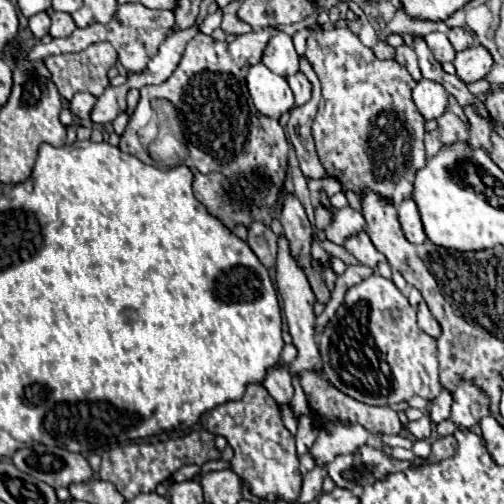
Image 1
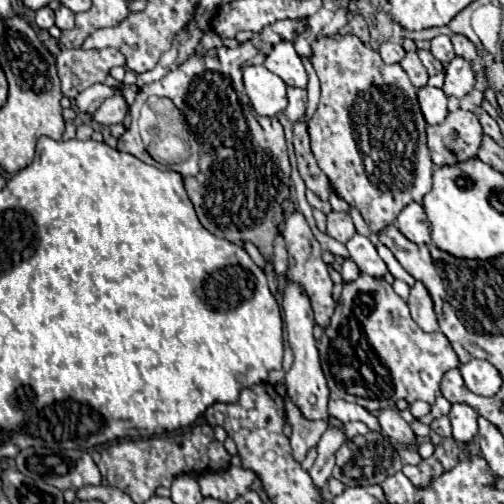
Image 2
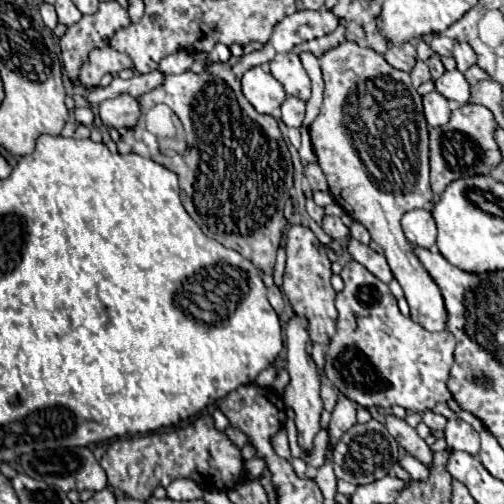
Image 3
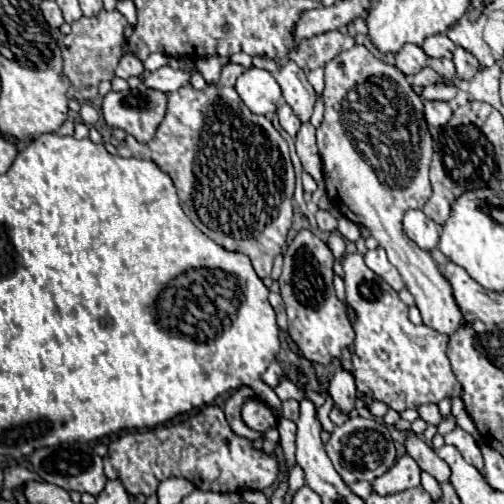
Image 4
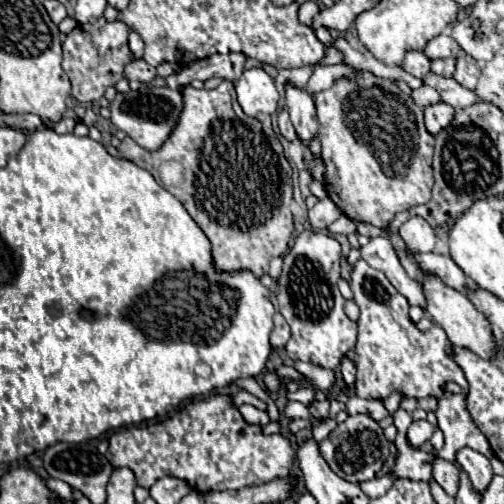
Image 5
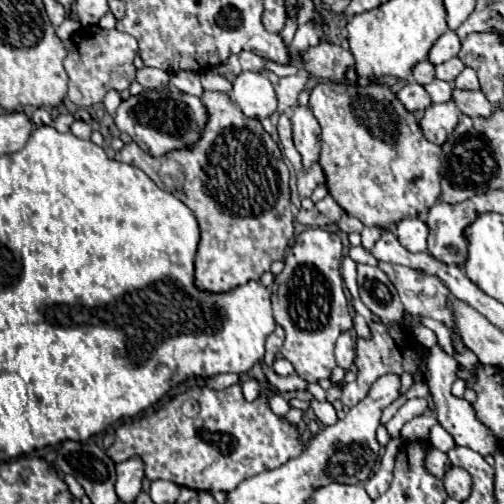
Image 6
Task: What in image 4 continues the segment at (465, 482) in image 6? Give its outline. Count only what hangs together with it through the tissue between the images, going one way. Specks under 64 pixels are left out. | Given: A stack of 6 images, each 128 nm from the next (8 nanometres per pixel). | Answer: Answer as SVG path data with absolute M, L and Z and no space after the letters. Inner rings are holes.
M408 434L404 446L406 446L406 452L416 460L416 464L418 464L424 472L432 474L438 482L446 482L446 480L450 478L450 468L448 468L448 464L446 464L442 458L438 458L436 452L434 452L420 436Z

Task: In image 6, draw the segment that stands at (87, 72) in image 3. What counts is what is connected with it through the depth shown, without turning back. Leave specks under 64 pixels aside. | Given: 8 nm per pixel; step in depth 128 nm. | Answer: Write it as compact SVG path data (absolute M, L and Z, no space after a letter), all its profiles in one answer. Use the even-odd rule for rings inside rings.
M144 66L144 68L136 70L136 80L138 80L144 88L156 90L156 88L168 86L170 76L168 76L164 70L158 70L158 68L146 68L146 66Z

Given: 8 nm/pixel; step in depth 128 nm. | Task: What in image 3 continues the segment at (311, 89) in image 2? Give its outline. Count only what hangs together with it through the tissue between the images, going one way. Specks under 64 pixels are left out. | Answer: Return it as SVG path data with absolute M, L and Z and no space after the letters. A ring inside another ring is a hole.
M302 125L299 129L301 132L301 146L298 152L303 168L305 168L310 162L316 162L316 156L312 148L309 132L307 128L305 128Z

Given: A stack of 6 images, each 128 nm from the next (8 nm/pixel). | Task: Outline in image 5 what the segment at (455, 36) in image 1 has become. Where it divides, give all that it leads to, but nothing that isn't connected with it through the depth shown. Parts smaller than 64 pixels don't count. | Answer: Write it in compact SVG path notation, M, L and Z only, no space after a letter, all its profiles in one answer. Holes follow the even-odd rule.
M458 56L456 58L456 72L454 72L454 80L458 84L462 84L468 90L474 90L476 82L480 78L480 66L472 56Z

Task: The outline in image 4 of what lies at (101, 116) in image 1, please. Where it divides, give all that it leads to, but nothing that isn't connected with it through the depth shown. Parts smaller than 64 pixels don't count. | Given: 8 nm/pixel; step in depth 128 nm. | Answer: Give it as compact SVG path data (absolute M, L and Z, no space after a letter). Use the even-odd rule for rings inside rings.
M136 88L126 92L108 92L102 102L102 114L108 126L122 128L138 142L154 138L158 124L166 112L164 92L150 88Z

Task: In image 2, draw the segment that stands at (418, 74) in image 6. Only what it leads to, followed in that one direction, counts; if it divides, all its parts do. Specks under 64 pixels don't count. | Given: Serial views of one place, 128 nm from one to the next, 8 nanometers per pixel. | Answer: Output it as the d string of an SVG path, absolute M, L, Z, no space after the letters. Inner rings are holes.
M384 42L384 44L380 44L380 48L378 48L378 52L380 52L380 56L382 56L382 60L386 62L386 64L396 64L396 62L400 62L402 58L404 58L404 48L400 46L400 44L396 44L396 42Z

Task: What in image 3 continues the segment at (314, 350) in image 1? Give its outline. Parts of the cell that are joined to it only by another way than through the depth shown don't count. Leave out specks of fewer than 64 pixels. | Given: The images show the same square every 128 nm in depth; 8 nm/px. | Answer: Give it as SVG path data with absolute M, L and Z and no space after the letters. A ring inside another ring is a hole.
M292 316L286 326L286 350L288 350L288 376L290 382L284 388L284 404L296 412L296 426L298 426L298 444L306 450L312 448L312 438L320 430L320 414L322 414L322 398L320 398L320 370L312 360L312 340L308 336L308 320L304 316Z

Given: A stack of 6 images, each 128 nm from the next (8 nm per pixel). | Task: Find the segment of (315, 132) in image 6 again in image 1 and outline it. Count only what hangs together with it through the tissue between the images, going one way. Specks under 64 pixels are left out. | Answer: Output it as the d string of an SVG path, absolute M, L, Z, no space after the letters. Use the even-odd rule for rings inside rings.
M286 32L274 34L264 48L262 62L278 76L290 76L298 72L298 54L294 50L292 38Z

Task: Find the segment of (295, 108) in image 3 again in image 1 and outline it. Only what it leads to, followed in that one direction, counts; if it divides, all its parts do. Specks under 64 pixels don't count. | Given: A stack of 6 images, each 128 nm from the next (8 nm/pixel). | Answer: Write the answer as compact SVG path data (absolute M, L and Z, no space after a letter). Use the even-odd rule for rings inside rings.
M298 70L296 74L288 76L286 80L288 80L288 84L290 84L292 92L294 92L296 106L306 104L306 102L310 100L310 94L312 94L312 84L310 84L310 80L304 76L304 72L302 72L302 70Z

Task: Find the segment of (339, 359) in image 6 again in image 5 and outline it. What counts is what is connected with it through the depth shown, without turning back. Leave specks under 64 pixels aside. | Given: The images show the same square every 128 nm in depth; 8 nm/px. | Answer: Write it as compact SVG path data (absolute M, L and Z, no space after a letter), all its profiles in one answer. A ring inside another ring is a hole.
M344 356L342 364L340 364L340 374L342 374L342 380L344 380L346 388L352 390L352 384L356 384L356 368L354 368L354 364L348 356Z

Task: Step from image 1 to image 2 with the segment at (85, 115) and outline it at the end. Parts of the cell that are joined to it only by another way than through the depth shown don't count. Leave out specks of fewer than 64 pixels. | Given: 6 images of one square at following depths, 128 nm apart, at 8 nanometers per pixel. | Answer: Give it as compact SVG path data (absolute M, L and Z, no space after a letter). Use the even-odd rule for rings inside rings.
M94 84L92 88L86 88L84 92L80 92L80 96L76 96L76 108L84 114L94 114L96 108L104 102L104 98L110 98L114 94L120 94L120 90L116 88L108 88L106 84Z

